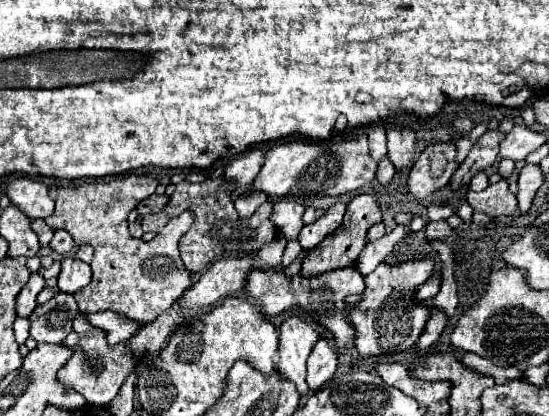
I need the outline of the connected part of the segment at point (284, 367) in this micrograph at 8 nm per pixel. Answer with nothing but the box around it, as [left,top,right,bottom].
[278,317,320,399]

